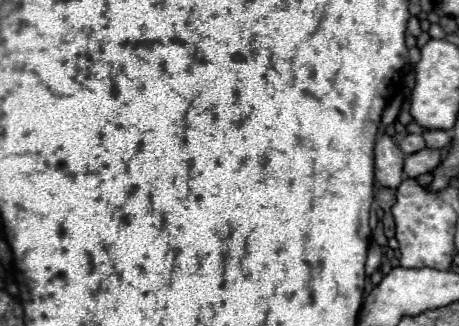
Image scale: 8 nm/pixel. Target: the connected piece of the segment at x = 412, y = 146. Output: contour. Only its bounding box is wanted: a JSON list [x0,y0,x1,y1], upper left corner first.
[400,134,426,154]

